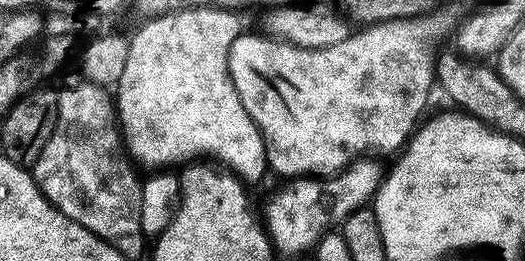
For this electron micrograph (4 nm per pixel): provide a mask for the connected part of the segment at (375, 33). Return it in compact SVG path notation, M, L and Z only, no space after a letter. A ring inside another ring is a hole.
M393 19L393 27L382 27L380 23L365 25L354 30L343 41L339 41L339 45L331 45L323 49L303 49L290 43L282 43L280 39L268 38L261 33L238 35L229 50L229 76L239 93L239 101L243 101L243 109L247 109L251 121L255 121L263 137L268 170L278 171L279 174L285 175L281 177L332 177L344 171L354 159L358 158L359 154L368 152L365 150L369 148L379 151L394 150L393 152L402 148L422 118L421 110L424 109L425 102L429 99L429 90L435 87L435 64L439 58L437 39L445 43L450 38L445 31L453 35L449 27L455 32L458 30L453 25L453 19L429 19L429 23L421 27L421 23L410 23L408 19Z

